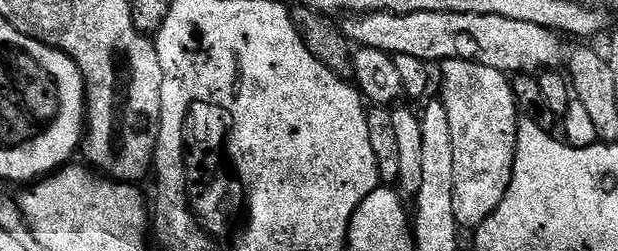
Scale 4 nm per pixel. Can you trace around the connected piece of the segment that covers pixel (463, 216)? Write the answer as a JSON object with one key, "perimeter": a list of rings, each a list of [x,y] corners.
{"perimeter":[[[444,61],[441,69],[441,100],[445,111],[449,111],[449,128],[453,134],[453,215],[460,227],[478,227],[482,221],[489,219],[489,215],[493,215],[493,211],[497,211],[501,199],[505,199],[505,191],[513,175],[521,114],[515,104],[515,92],[511,89],[508,74],[472,61]]]}

